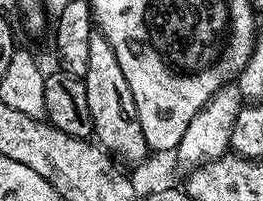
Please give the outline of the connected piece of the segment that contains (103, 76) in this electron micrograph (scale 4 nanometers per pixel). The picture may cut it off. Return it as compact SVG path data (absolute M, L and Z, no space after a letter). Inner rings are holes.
M95 31L92 35L88 71L84 80L97 144L115 158L123 157L124 160L133 163L144 161L148 156L148 150L144 139L144 127L140 127L140 111L136 111L136 99L132 99L132 87L128 87L128 79L124 79L124 71L120 71L116 51L112 51L112 43L108 43L103 33Z

